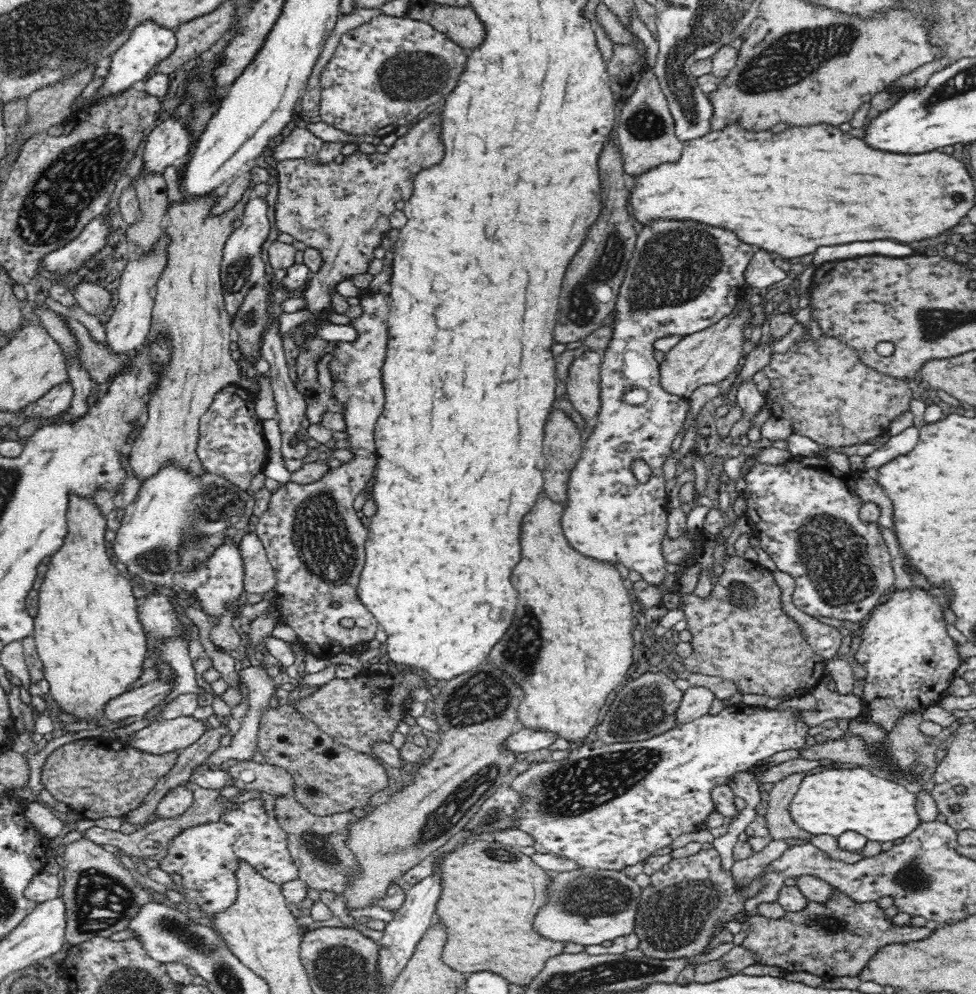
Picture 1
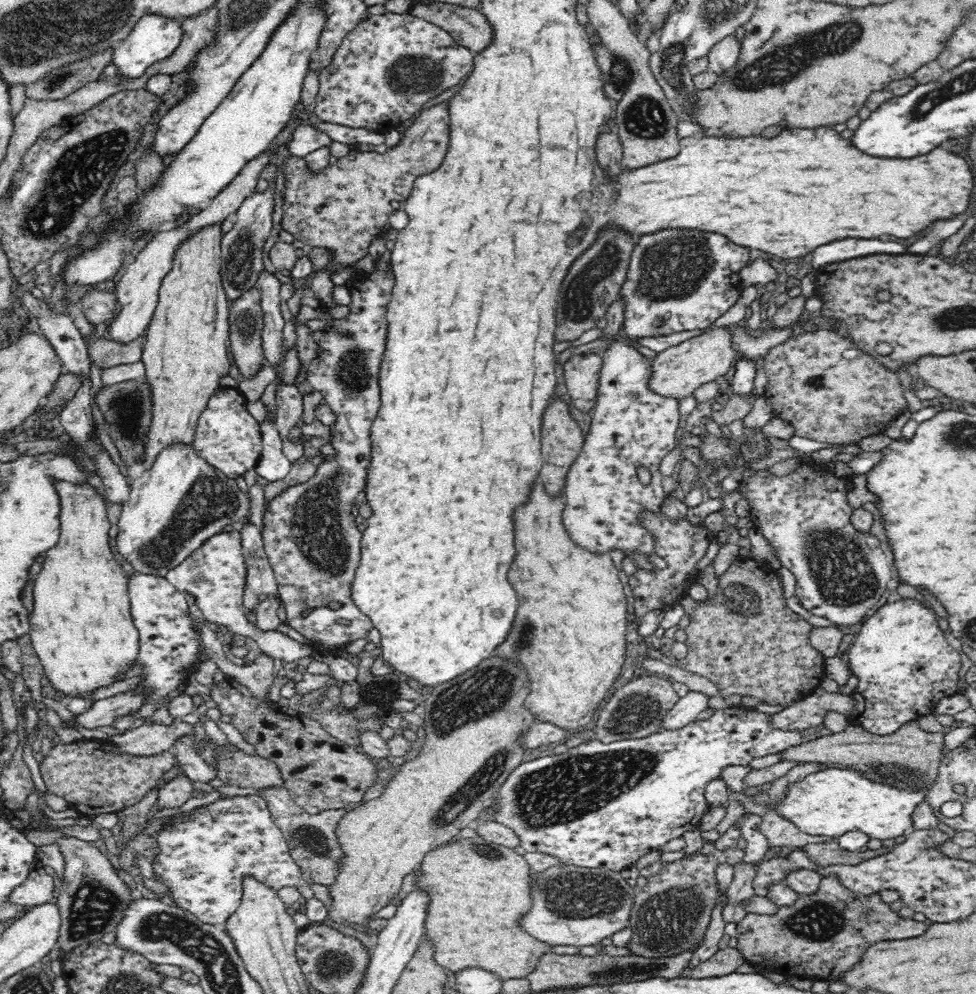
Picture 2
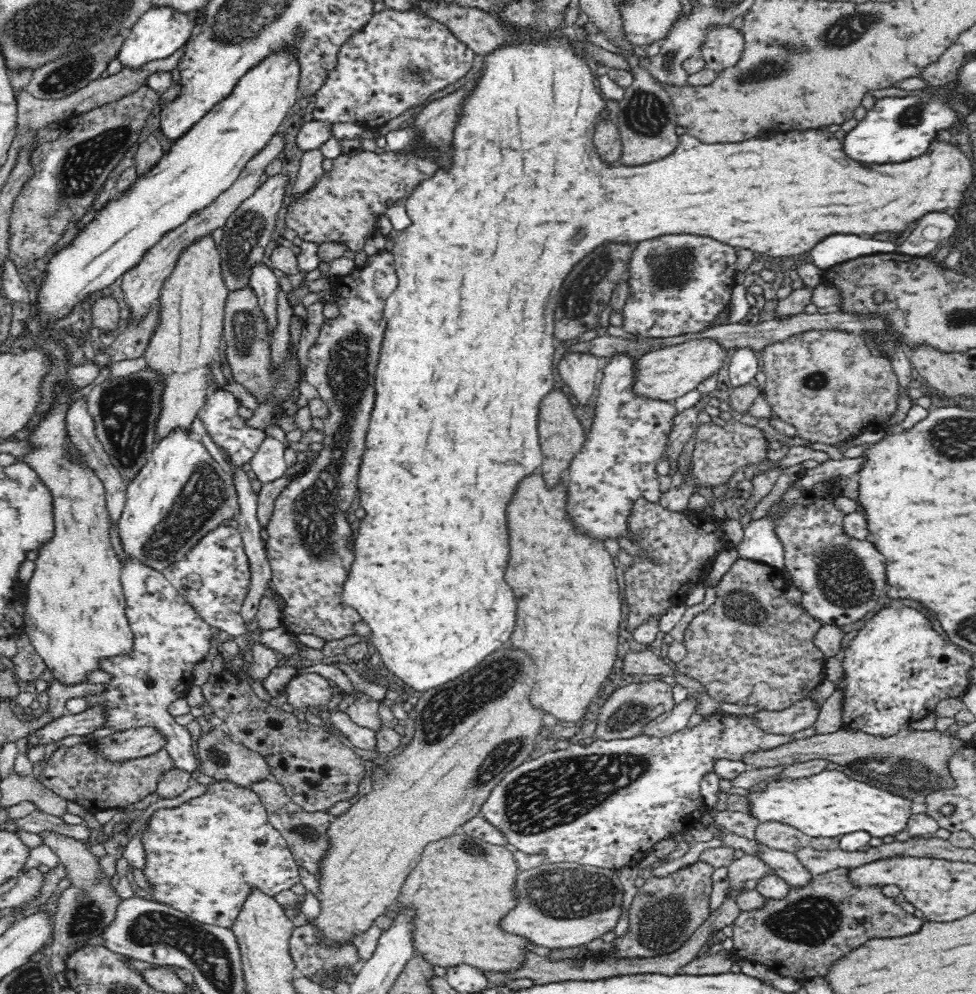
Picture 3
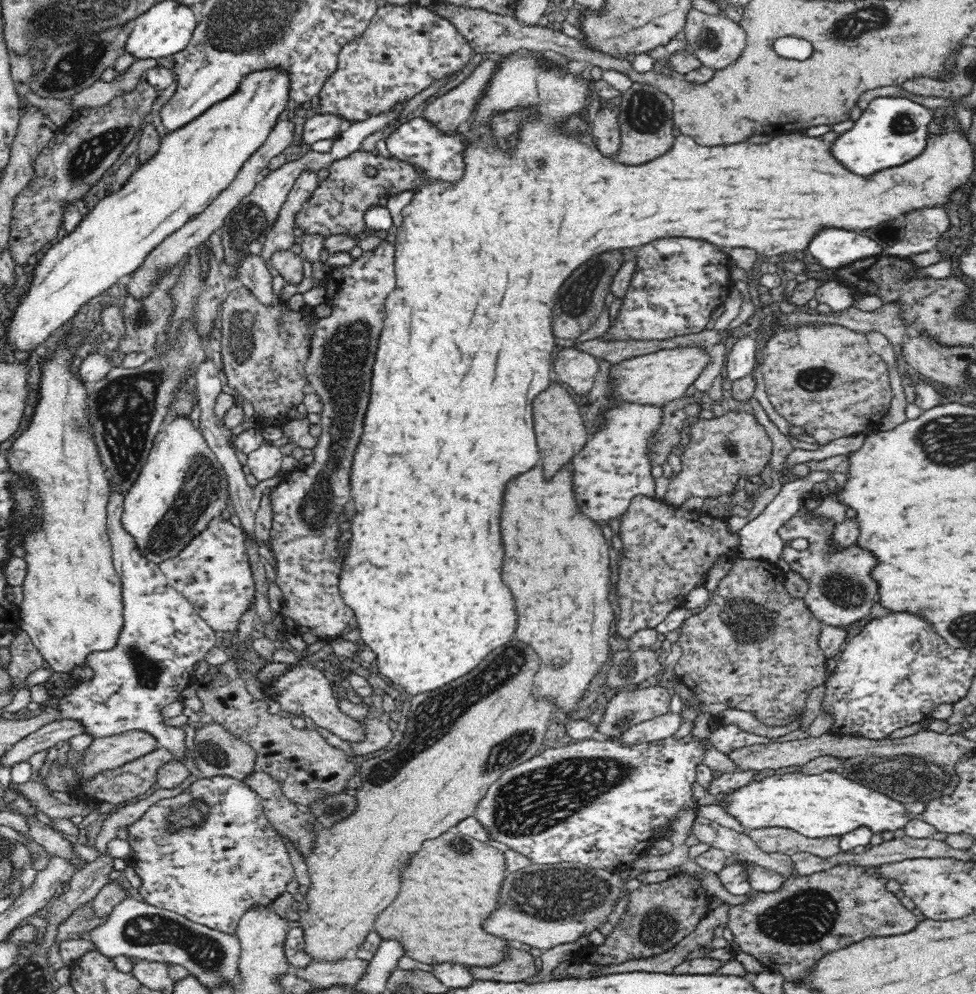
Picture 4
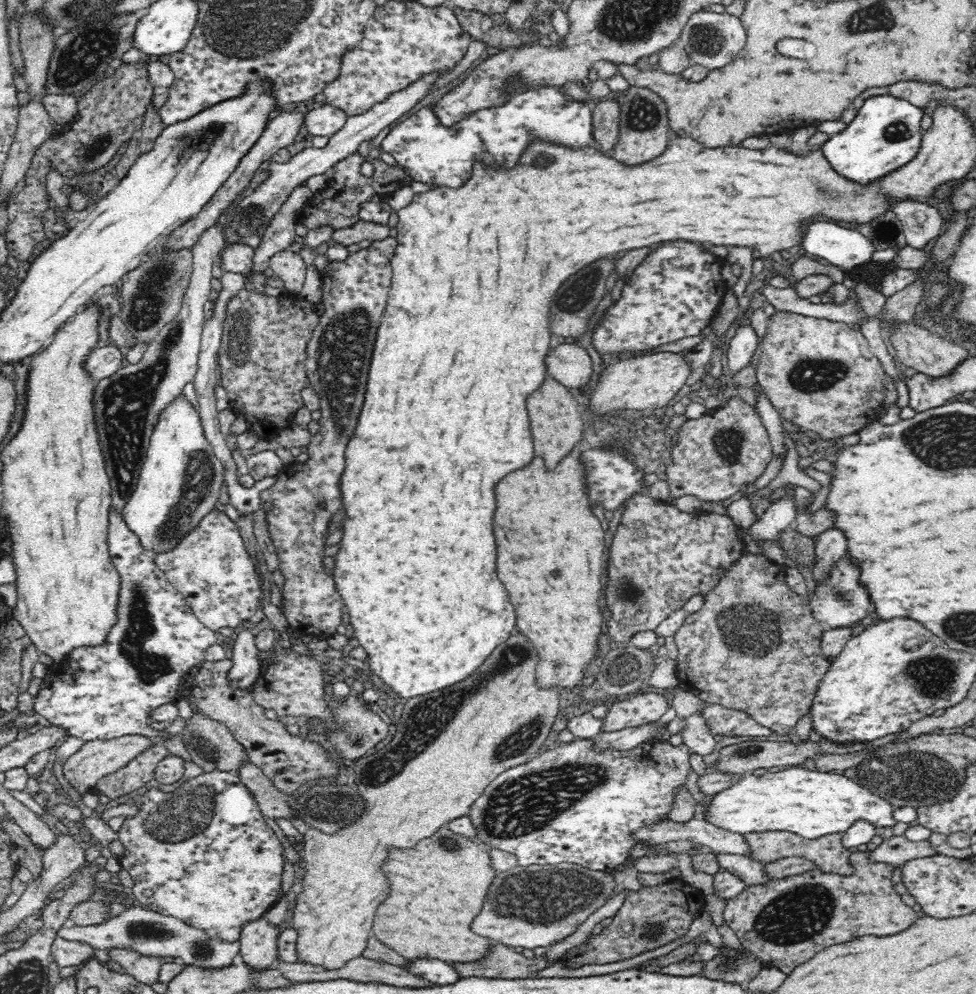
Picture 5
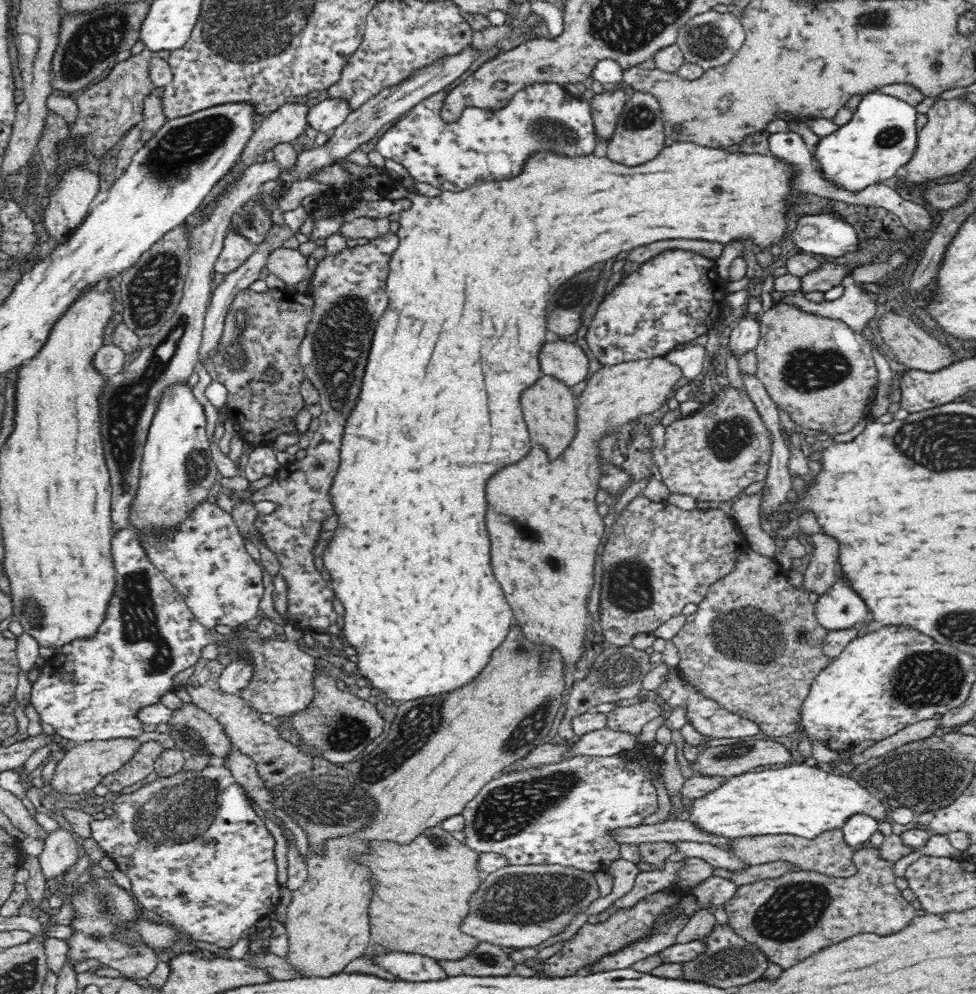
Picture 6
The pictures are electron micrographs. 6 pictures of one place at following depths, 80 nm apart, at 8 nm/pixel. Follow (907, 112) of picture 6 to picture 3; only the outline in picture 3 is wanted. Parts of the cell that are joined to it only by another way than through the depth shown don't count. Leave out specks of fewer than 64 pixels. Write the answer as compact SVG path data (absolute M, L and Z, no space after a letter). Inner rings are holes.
M919 91L914 96L906 97L884 97L876 100L873 107L867 110L866 116L857 122L857 125L846 132L846 138L843 139L844 152L848 158L866 162L866 164L888 164L888 162L906 162L917 156L922 156L930 147L930 142L936 138L938 130L946 130L954 127L958 122L958 113L950 109L944 101L945 96L950 96L948 92Z

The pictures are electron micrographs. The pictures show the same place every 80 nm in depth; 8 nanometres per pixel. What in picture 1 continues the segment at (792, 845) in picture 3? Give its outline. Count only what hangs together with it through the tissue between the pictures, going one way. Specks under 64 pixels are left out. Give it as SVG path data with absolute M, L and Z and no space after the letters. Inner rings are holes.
M794 772L788 774L782 780L773 783L768 792L768 812L764 816L766 827L774 840L784 840L792 844L811 842L812 834L803 831L790 817L789 805L794 799L794 794L799 789L802 779L808 772Z

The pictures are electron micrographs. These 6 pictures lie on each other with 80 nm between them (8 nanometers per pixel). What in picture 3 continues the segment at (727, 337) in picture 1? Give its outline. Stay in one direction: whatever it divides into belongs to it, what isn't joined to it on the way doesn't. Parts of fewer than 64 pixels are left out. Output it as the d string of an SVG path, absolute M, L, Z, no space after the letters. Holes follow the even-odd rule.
M694 339L676 346L661 348L636 357L632 362L632 393L646 399L673 403L708 376L716 374L730 351L712 339Z

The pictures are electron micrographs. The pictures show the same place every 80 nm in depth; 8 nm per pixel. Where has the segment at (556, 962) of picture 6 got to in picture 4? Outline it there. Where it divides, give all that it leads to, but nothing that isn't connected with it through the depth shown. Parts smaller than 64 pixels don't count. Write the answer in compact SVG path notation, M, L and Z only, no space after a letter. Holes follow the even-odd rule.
M676 874L660 883L640 885L628 894L622 918L600 945L588 944L576 952L574 962L617 965L627 960L643 959L662 954L680 943L708 914L709 896L698 880L686 874Z

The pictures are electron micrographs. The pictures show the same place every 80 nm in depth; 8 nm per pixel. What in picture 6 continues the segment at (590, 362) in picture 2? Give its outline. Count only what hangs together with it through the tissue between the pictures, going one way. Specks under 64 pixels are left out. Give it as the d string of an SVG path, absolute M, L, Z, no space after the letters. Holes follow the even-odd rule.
M561 338L542 344L540 368L544 374L574 386L588 376L588 357L579 345Z

